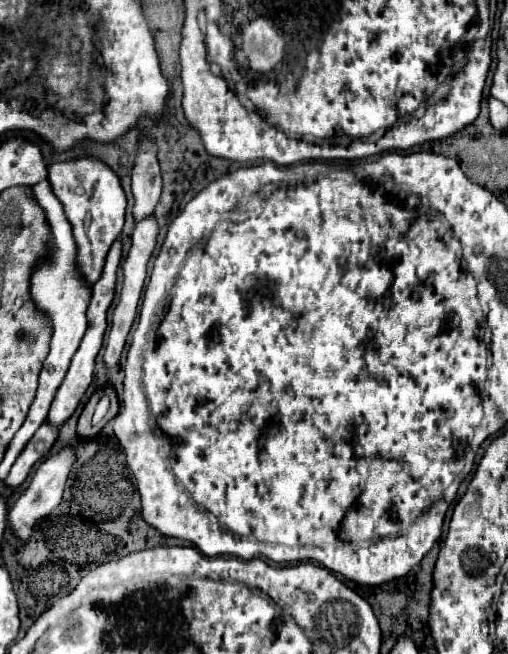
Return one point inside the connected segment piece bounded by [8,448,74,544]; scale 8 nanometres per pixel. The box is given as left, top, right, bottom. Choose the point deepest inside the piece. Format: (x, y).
(44, 493)

